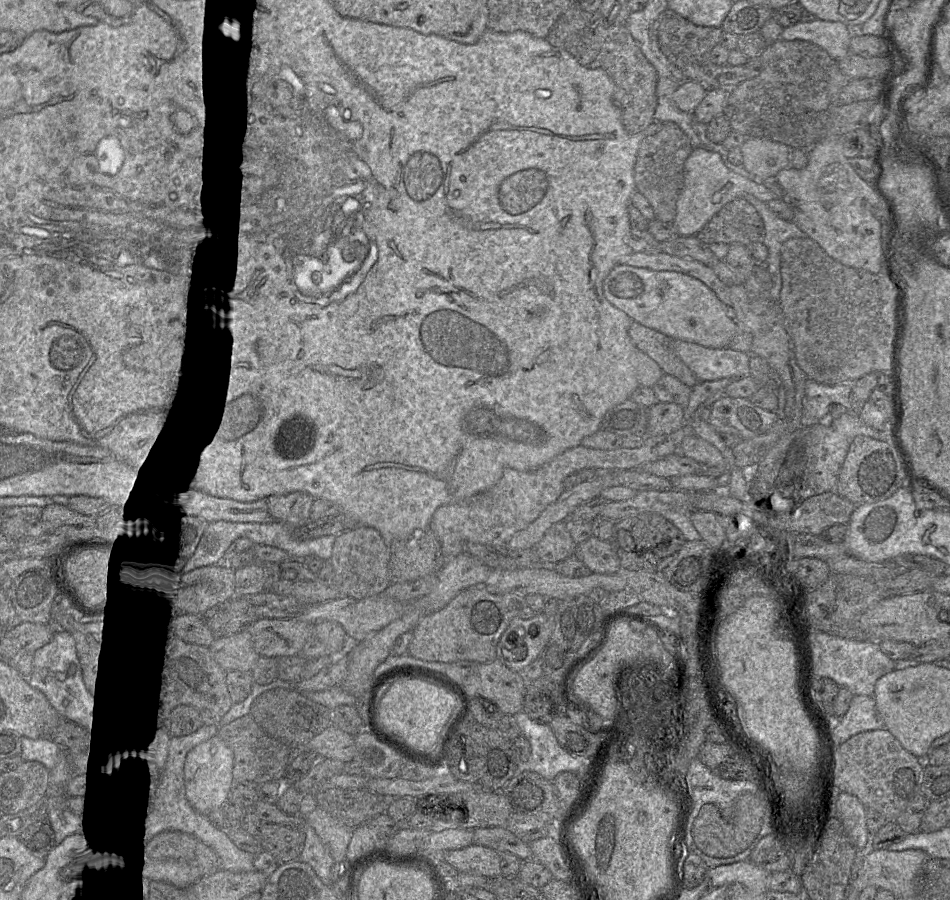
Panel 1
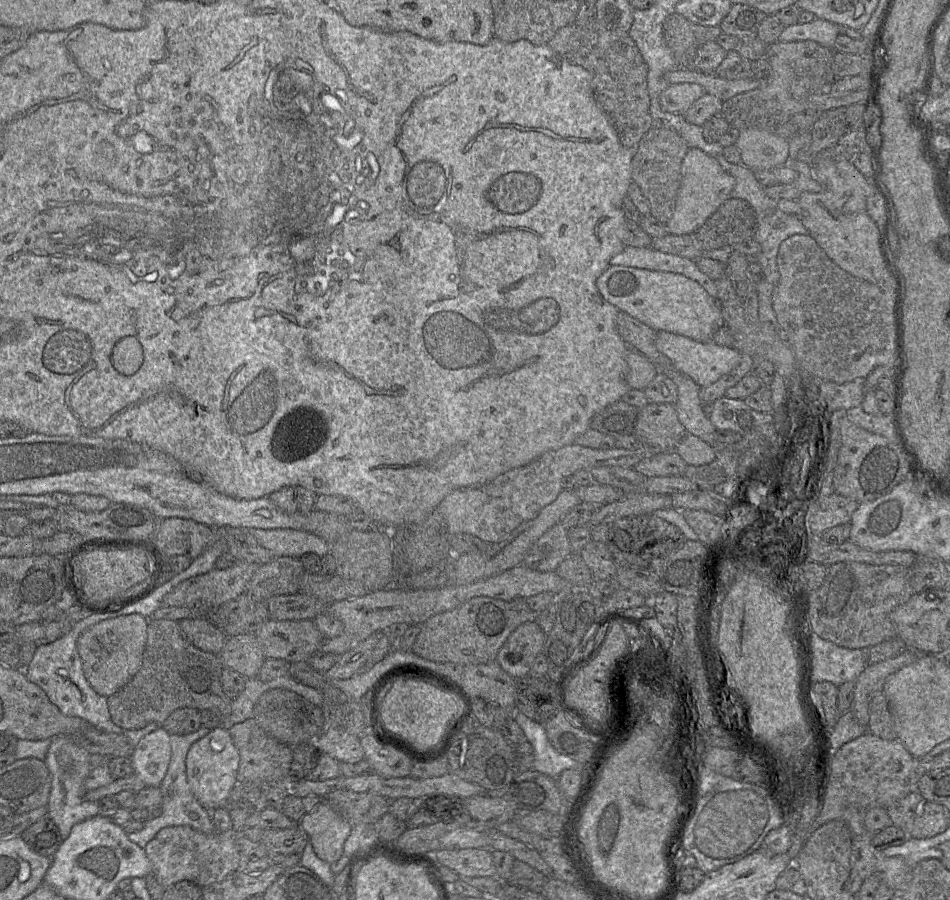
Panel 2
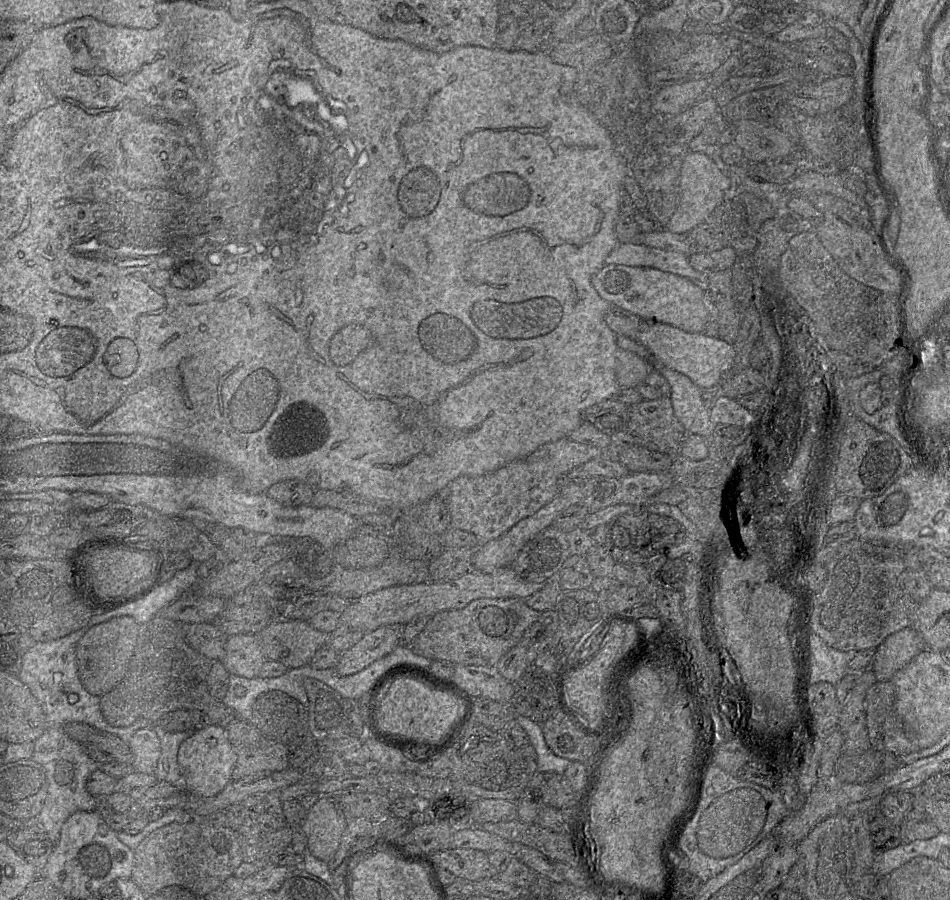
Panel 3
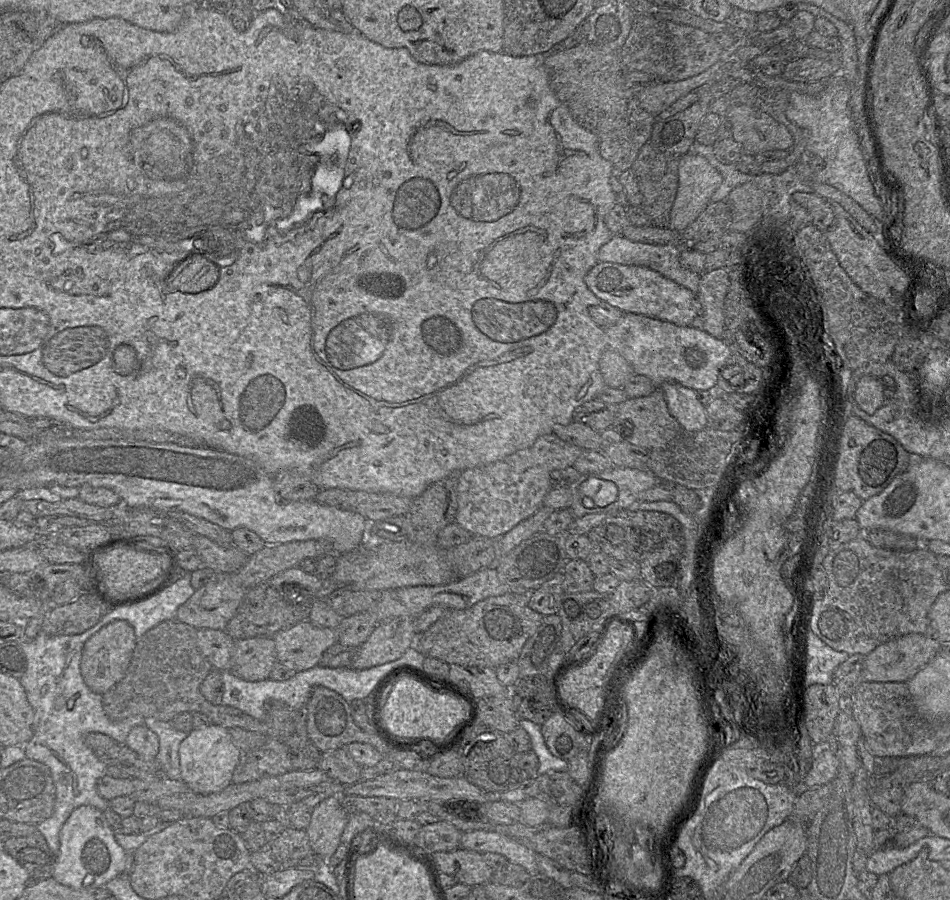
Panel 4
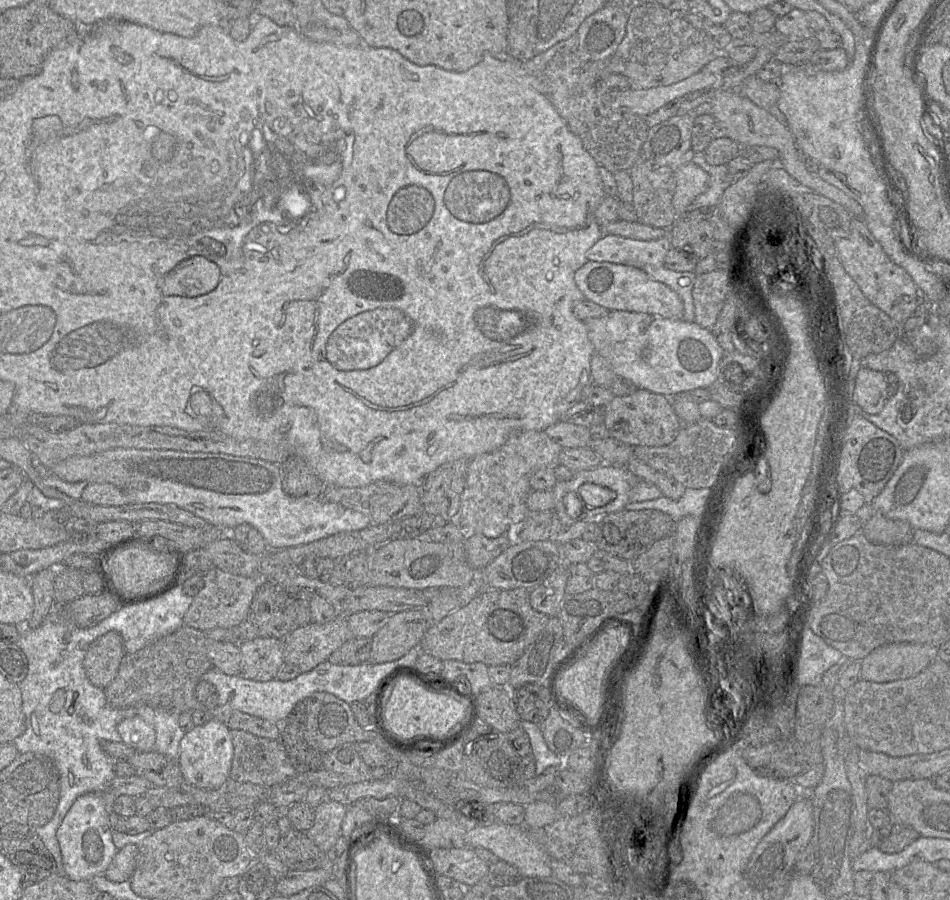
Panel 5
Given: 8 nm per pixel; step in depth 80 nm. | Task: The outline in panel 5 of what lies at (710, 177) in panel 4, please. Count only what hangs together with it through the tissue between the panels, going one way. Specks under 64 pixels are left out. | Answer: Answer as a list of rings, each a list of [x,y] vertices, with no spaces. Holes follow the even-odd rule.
[[[687,160],[675,171],[675,180],[673,207],[677,217],[680,217],[689,211],[695,198],[708,188],[709,175],[700,166]]]

